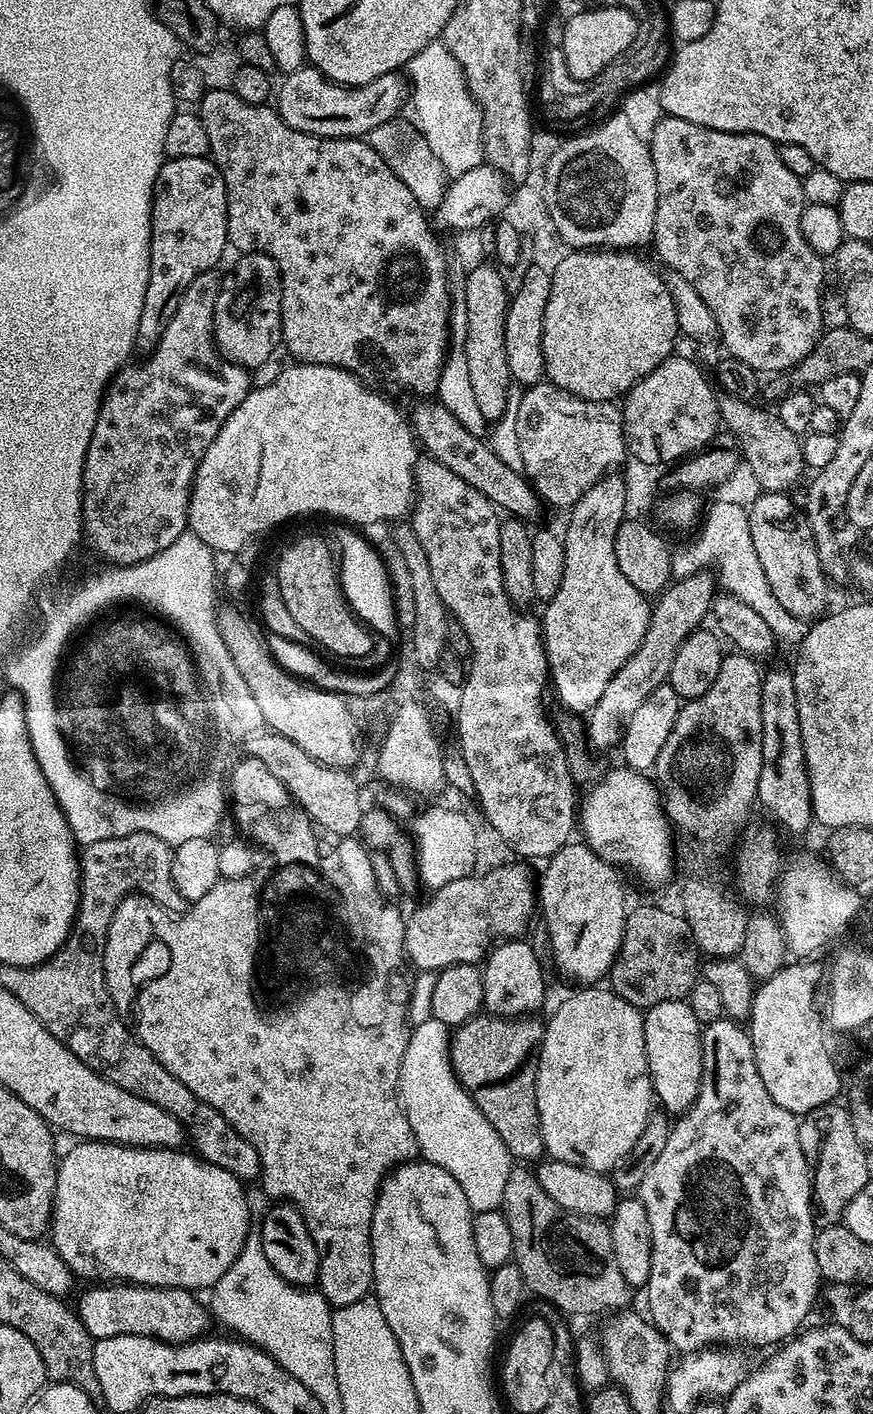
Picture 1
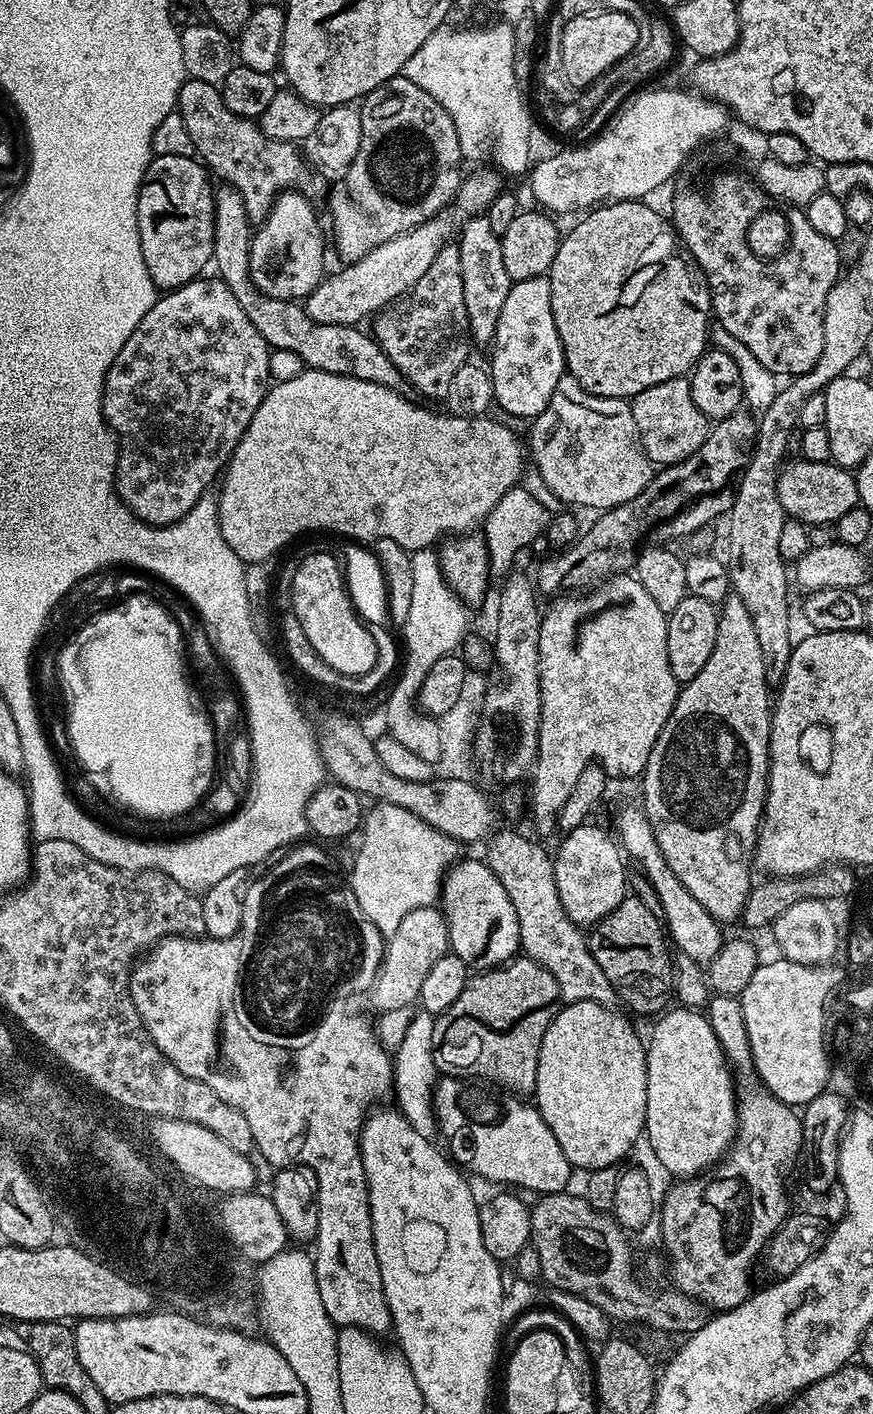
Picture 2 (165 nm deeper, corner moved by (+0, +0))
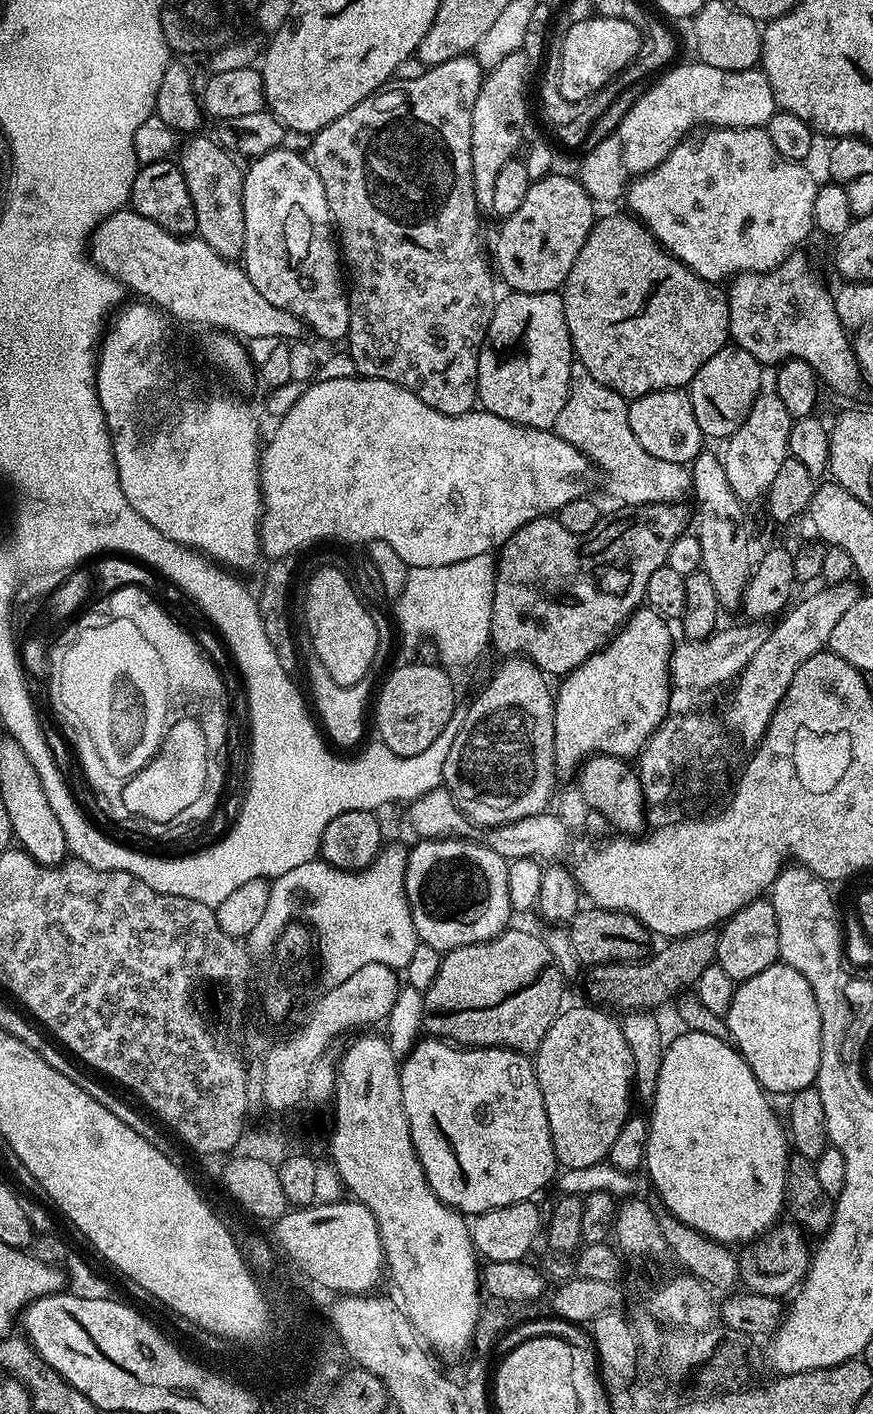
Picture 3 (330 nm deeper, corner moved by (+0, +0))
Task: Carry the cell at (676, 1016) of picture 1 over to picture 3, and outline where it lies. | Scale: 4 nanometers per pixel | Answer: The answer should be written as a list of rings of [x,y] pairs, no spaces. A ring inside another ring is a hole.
[[[686,1031],[683,1036],[677,1038],[672,1044],[663,1049],[661,1068],[657,1080],[656,1096],[650,1103],[650,1123],[648,1126],[648,1151],[644,1153],[644,1164],[648,1168],[648,1176],[660,1195],[660,1200],[665,1204],[666,1212],[674,1218],[681,1220],[686,1226],[692,1227],[709,1239],[725,1246],[747,1245],[764,1235],[781,1219],[780,1211],[786,1208],[785,1196],[787,1194],[787,1176],[790,1163],[790,1141],[785,1125],[776,1117],[772,1109],[769,1093],[760,1087],[758,1078],[750,1070],[750,1066],[744,1061],[743,1056],[727,1040],[719,1040],[710,1034]]]

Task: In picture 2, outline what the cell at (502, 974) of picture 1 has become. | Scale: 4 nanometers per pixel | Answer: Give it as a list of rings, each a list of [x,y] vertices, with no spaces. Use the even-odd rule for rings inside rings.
[[[483,859],[463,860],[448,869],[440,886],[438,907],[448,927],[448,947],[451,955],[462,958],[469,969],[498,968],[521,951],[518,915],[494,870],[490,870]]]

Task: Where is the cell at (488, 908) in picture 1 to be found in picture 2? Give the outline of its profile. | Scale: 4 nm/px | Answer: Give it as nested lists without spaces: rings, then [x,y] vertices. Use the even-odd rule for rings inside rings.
[[[436,906],[410,910],[410,914],[402,918],[398,930],[387,937],[382,951],[384,961],[378,964],[376,980],[367,993],[369,1002],[376,1007],[377,1013],[399,1010],[401,1006],[412,1008],[420,999],[422,981],[425,980],[430,966],[434,966],[438,958],[449,955],[448,927],[444,921],[444,913]]]

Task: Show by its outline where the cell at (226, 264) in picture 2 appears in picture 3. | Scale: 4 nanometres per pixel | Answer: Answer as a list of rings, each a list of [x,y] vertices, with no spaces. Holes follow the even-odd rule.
[[[211,135],[196,136],[185,144],[183,141],[178,163],[186,178],[186,190],[190,190],[190,202],[194,202],[195,235],[204,240],[214,254],[225,258],[243,257],[246,242],[244,172],[236,165],[237,157],[217,144]]]

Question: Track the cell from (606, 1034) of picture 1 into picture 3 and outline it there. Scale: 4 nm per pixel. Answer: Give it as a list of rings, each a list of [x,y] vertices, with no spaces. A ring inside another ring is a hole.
[[[596,1006],[587,1007],[561,1011],[550,1030],[546,1030],[542,1046],[538,1046],[534,1053],[536,1077],[546,1106],[546,1118],[550,1122],[556,1159],[568,1168],[592,1168],[607,1161],[610,1146],[614,1146],[614,1138],[618,1138],[618,1130],[622,1130],[628,1121],[628,1099],[632,1100],[634,1096],[634,1058],[621,1025],[617,1021],[615,1024],[604,1013],[607,1011]]]

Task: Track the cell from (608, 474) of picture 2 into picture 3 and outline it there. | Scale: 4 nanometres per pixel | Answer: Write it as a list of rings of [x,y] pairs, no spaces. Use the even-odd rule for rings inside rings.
[[[573,363],[572,387],[566,406],[562,406],[562,414],[558,414],[554,431],[587,456],[599,471],[601,468],[608,475],[609,490],[624,500],[620,502],[625,505],[683,501],[683,496],[687,497],[692,491],[691,471],[682,464],[662,462],[662,458],[654,458],[638,446],[638,438],[634,438],[634,430],[630,430],[628,406],[629,401],[625,397],[593,380],[586,366]]]

